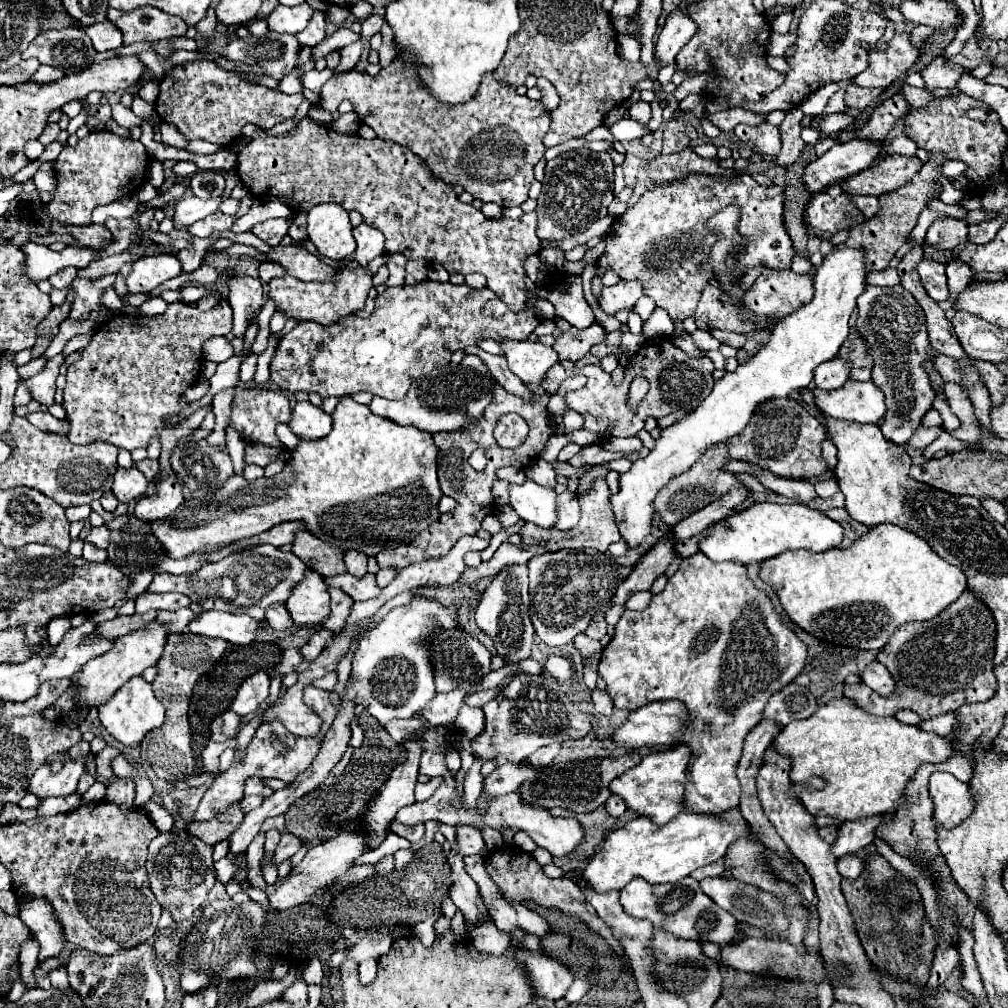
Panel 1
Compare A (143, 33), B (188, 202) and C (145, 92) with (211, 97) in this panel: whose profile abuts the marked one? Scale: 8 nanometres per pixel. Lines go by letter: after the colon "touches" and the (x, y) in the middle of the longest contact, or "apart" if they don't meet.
A: apart
B: apart
C: touches (158, 92)

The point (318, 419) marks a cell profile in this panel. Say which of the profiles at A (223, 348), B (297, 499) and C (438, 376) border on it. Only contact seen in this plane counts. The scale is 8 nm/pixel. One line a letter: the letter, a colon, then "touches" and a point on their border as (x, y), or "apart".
A: apart
B: touches (324, 436)
C: apart

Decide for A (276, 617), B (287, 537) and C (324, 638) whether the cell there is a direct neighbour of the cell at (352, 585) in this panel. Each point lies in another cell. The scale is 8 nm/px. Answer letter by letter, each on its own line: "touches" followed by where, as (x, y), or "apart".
A: apart
B: apart
C: apart

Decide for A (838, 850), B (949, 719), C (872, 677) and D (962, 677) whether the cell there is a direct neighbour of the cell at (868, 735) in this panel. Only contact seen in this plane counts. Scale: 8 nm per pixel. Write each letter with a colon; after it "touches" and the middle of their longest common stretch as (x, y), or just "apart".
A: touches (863, 817)
B: touches (935, 732)
C: apart
D: touches (865, 709)

